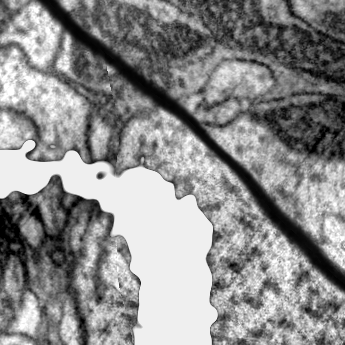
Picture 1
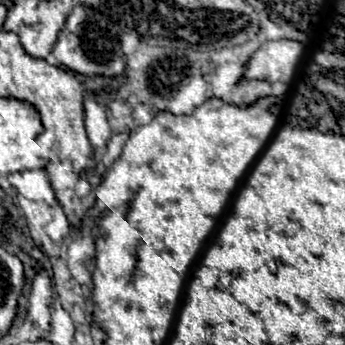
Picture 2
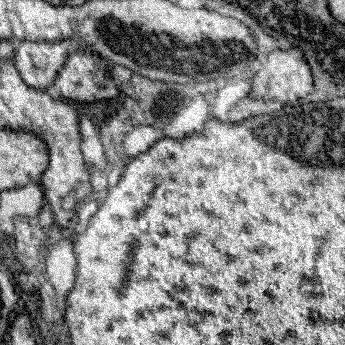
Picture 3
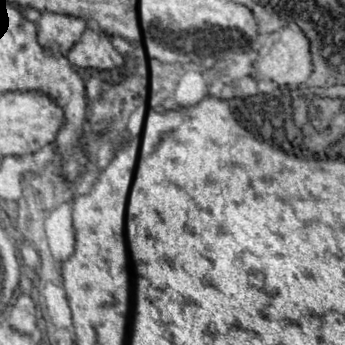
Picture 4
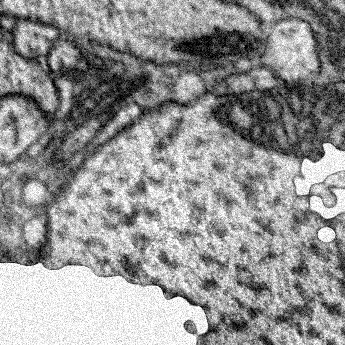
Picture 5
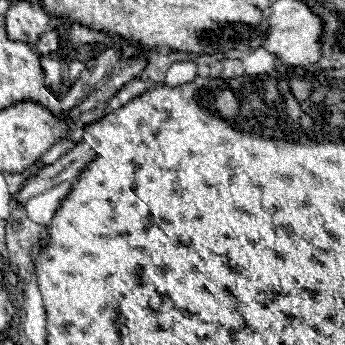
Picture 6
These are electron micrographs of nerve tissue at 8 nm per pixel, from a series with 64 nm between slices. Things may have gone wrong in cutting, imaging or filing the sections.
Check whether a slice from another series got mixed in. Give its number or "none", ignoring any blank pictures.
none

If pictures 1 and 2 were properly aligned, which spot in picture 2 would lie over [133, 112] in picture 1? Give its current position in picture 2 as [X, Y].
[136, 125]

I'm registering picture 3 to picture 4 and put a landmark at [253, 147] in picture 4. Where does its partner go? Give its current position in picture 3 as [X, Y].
[265, 162]

